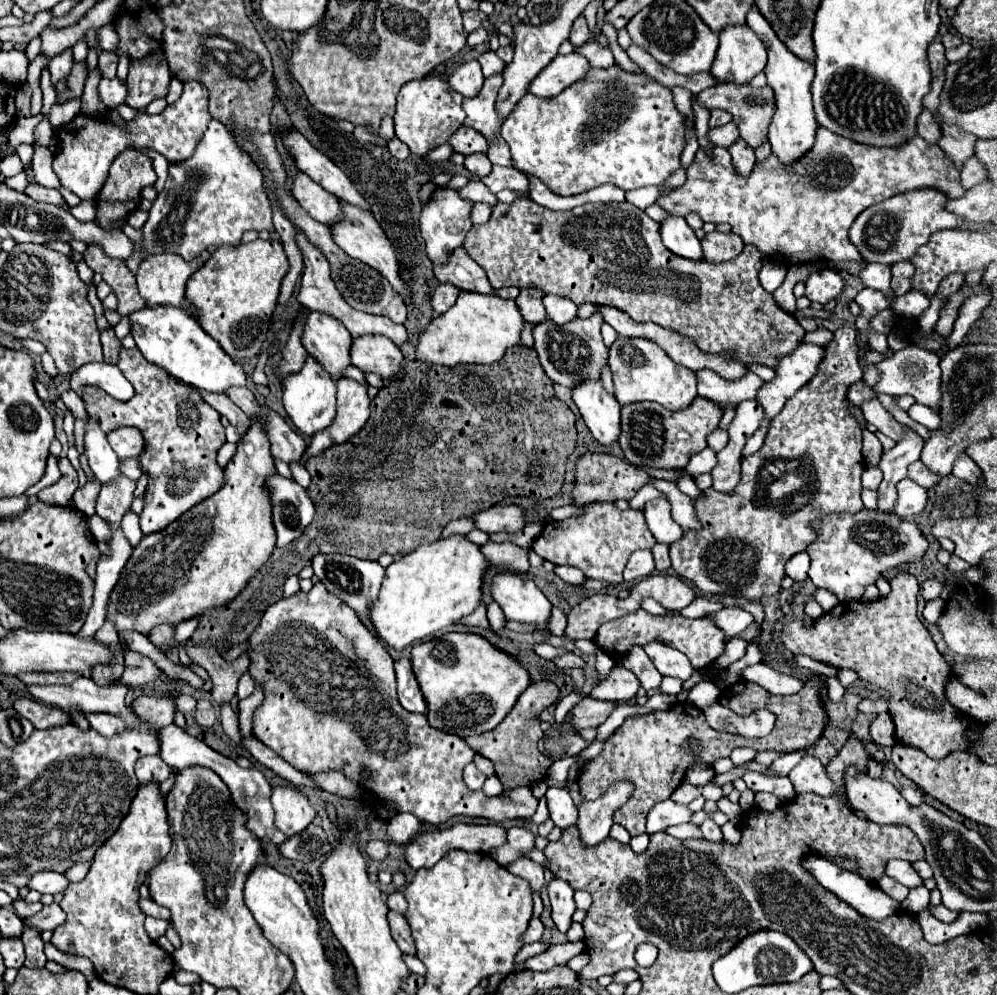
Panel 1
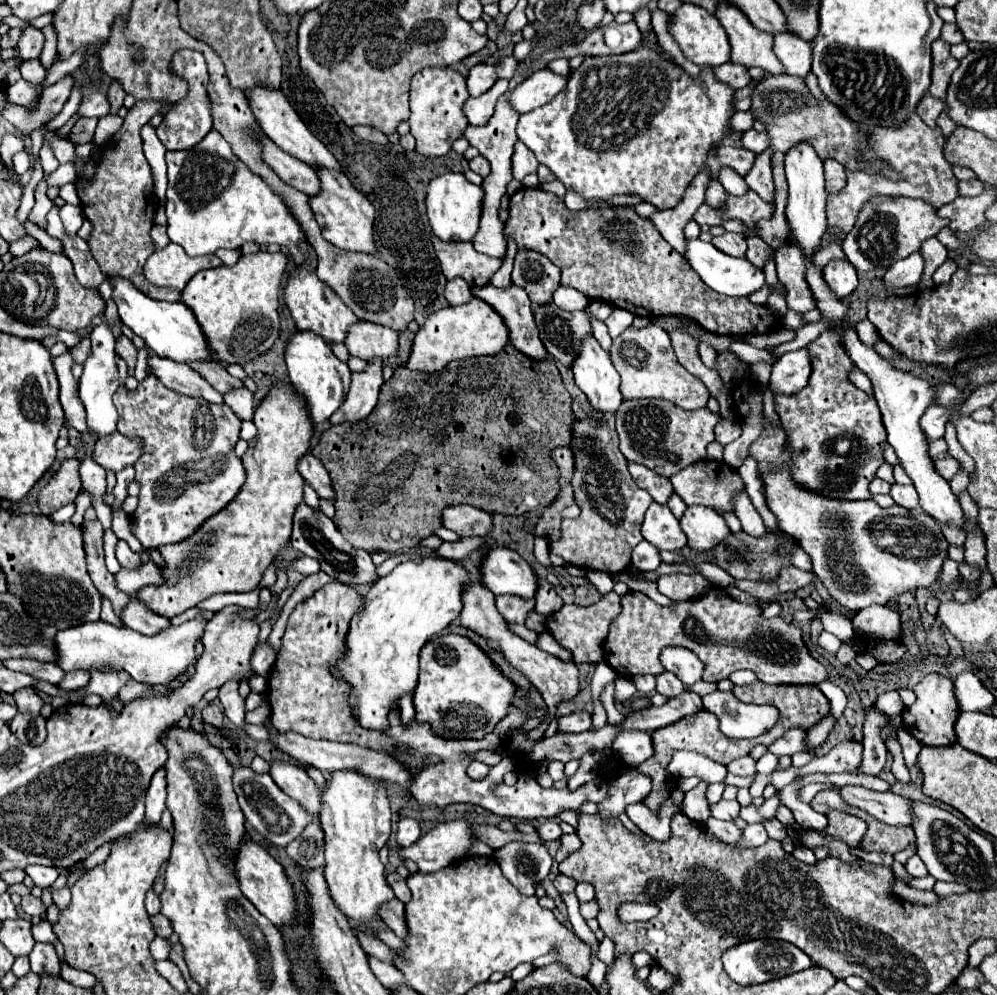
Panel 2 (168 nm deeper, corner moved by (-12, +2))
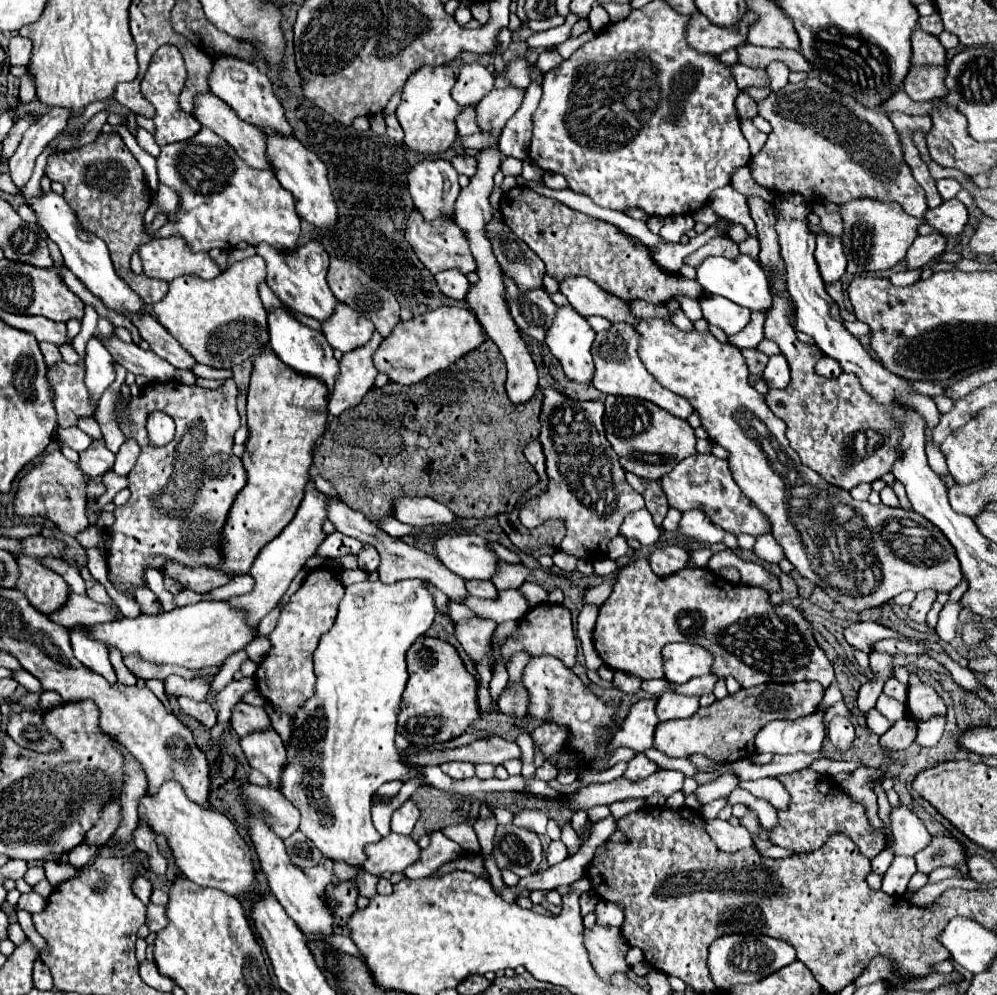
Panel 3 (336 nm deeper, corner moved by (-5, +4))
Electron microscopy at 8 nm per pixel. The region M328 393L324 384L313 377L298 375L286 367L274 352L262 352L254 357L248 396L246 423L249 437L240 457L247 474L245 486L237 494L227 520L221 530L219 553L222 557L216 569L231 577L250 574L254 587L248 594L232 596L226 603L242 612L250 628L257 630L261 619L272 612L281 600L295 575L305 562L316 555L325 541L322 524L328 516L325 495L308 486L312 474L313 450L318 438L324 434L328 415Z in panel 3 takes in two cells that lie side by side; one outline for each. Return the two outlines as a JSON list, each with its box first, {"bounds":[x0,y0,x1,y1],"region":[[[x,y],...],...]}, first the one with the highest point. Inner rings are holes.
[{"bounds":[216,352,328,577],"region":[[[262,352],[254,357],[244,422],[249,429],[249,437],[240,457],[247,480],[233,501],[221,530],[219,553],[222,560],[216,569],[231,577],[249,574],[260,550],[275,539],[295,517],[312,474],[314,447],[326,429],[328,399],[328,393],[321,381],[298,375],[298,372],[286,367],[274,352]]]},{"bounds":[226,486,328,630],"region":[[[307,486],[293,520],[255,557],[255,561],[249,569],[249,574],[254,578],[253,590],[248,594],[232,596],[226,601],[230,608],[243,613],[250,628],[257,630],[261,619],[278,607],[279,601],[288,590],[295,575],[303,569],[307,560],[316,555],[317,549],[326,538],[322,529],[326,516],[328,513],[325,495],[316,491],[314,487]]]}]

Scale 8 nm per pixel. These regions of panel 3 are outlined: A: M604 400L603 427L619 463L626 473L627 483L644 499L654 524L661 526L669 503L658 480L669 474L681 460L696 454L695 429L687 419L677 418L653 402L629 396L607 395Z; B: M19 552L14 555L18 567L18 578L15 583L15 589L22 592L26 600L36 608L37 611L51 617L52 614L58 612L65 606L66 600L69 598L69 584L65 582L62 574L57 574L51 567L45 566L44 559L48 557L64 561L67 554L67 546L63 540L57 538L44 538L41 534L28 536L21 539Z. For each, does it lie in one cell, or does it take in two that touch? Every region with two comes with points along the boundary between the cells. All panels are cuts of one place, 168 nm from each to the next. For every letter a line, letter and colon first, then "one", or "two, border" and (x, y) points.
A: two, border (626, 473), (631, 471), (642, 477), (657, 481)
B: one

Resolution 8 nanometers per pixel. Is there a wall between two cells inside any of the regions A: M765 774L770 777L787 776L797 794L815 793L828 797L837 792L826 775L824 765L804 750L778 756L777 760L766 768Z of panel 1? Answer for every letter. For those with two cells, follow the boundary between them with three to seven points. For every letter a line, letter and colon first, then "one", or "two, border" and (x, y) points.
A: two, border (806, 753), (791, 768), (787, 775)

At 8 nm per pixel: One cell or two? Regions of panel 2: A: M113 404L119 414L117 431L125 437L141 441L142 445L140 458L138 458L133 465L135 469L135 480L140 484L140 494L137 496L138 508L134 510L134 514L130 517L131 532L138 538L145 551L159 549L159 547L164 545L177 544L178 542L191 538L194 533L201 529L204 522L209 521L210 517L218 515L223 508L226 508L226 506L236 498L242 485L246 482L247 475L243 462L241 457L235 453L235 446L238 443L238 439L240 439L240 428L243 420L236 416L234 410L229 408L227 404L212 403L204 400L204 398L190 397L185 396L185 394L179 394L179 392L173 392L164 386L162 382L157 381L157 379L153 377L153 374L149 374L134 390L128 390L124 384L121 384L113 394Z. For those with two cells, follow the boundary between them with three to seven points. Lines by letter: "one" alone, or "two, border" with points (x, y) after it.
A: one

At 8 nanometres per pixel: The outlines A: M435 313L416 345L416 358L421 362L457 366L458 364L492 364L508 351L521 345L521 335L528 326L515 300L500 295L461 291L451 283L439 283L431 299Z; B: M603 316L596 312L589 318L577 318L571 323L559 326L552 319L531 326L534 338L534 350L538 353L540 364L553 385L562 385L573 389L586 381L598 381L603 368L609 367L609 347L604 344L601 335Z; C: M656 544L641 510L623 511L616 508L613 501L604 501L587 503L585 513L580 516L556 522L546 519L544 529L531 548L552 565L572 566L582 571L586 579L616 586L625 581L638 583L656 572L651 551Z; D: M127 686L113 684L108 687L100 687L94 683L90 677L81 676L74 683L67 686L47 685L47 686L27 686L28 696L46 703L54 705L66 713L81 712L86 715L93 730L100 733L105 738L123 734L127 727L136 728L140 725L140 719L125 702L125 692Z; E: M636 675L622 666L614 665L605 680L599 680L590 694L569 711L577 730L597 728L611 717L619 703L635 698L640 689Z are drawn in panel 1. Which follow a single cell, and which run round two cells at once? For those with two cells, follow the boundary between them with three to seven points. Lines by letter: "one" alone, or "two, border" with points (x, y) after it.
A: two, border (461, 291), (453, 304), (436, 316)
B: one
C: two, border (650, 550), (638, 549), (629, 556), (622, 570), (622, 577), (625, 580)
D: two, border (86, 715), (92, 712), (107, 712), (116, 715), (126, 727)
E: two, border (588, 695), (597, 699), (611, 700), (618, 703)

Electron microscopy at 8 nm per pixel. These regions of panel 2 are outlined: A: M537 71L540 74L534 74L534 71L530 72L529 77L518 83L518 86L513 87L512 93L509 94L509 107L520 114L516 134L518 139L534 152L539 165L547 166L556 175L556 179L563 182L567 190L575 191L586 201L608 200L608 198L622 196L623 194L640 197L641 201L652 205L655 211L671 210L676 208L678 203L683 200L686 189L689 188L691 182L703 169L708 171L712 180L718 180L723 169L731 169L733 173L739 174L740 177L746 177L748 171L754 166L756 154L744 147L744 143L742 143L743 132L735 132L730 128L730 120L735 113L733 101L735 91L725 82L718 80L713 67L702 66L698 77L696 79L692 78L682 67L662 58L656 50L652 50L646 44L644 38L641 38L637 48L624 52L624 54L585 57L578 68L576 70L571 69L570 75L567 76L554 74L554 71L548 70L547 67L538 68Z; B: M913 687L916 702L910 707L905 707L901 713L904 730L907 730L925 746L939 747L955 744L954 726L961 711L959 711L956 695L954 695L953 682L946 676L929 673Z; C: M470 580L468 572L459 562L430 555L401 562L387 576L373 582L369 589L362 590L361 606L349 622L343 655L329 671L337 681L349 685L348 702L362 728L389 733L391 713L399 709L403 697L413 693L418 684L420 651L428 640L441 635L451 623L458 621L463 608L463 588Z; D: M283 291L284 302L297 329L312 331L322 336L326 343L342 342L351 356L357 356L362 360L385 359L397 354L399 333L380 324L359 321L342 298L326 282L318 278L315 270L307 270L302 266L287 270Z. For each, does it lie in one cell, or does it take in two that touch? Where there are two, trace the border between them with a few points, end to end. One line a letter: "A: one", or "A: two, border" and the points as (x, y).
A: two, border (567, 76), (563, 89), (547, 102), (520, 115)
B: one
C: one
D: two, border (358, 321), (355, 321), (347, 329), (344, 334), (343, 343)

